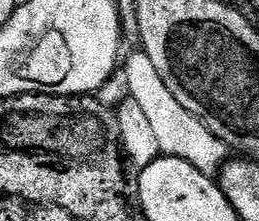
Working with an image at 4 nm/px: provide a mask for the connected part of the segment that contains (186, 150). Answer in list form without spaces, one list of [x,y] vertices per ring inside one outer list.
[[[140,49],[134,51],[135,53],[129,57],[126,56],[123,63],[127,93],[144,110],[157,138],[160,152],[168,158],[187,161],[205,176],[215,177],[228,160],[231,153],[230,148],[221,138],[215,137],[210,130],[206,129],[206,126],[193,114],[188,113],[187,109],[175,100],[175,97],[171,96],[171,91],[156,72],[155,65],[152,64],[145,51]]]

